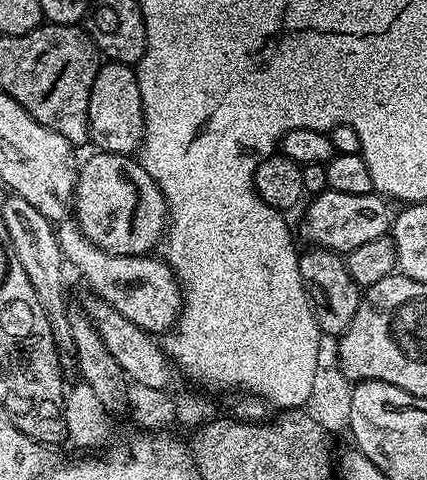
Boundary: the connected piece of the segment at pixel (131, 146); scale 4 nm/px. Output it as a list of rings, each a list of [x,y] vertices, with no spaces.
[[[106,62],[99,67],[88,98],[90,140],[95,149],[121,156],[137,153],[146,133],[144,106],[140,98],[137,71],[129,64]]]

